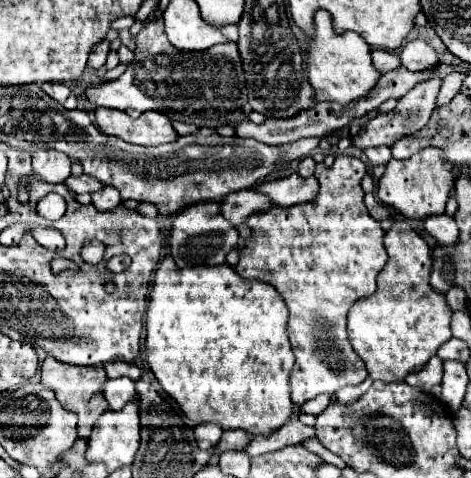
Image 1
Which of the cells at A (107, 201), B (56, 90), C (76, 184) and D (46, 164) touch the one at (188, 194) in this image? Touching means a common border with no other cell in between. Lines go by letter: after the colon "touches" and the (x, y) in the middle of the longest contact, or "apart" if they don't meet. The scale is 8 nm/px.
A: touches (116, 189)
B: touches (50, 95)
C: touches (95, 177)
D: touches (54, 149)

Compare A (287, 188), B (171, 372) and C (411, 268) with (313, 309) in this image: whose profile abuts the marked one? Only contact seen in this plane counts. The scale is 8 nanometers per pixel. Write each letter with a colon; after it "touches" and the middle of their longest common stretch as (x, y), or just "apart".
A: touches (307, 201)
B: touches (286, 328)
C: touches (361, 299)

